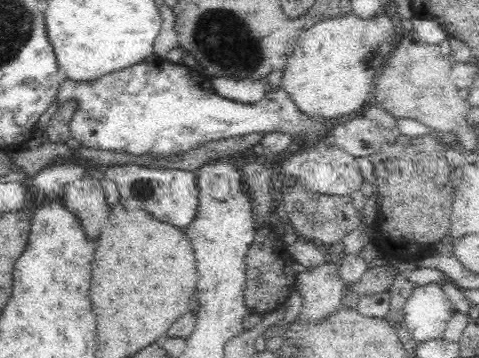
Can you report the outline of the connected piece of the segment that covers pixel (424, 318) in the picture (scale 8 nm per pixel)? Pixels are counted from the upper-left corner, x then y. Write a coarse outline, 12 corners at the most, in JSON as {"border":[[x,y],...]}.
{"border":[[441,284],[417,286],[403,326],[419,341],[442,338],[455,309]]}

